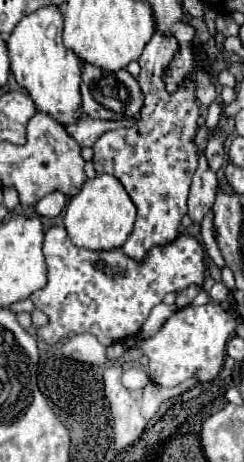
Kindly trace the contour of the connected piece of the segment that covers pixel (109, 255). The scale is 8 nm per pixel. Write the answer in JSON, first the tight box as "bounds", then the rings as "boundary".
{"bounds":[31,227,205,345],"boundary":[[[51,227],[45,233],[43,255],[47,263],[47,285],[35,291],[31,295],[31,301],[35,303],[37,309],[41,309],[49,317],[49,323],[45,327],[39,327],[37,331],[37,337],[49,345],[61,341],[63,337],[69,337],[71,333],[93,333],[101,345],[111,345],[115,341],[129,339],[139,333],[151,309],[163,301],[165,293],[181,291],[183,287],[189,287],[191,283],[201,285],[205,279],[203,249],[197,243],[197,239],[189,235],[181,235],[173,243],[153,247],[147,259],[143,263],[137,263],[129,259],[121,249],[113,249],[113,251],[79,249],[69,241],[69,235],[63,227]]]}

